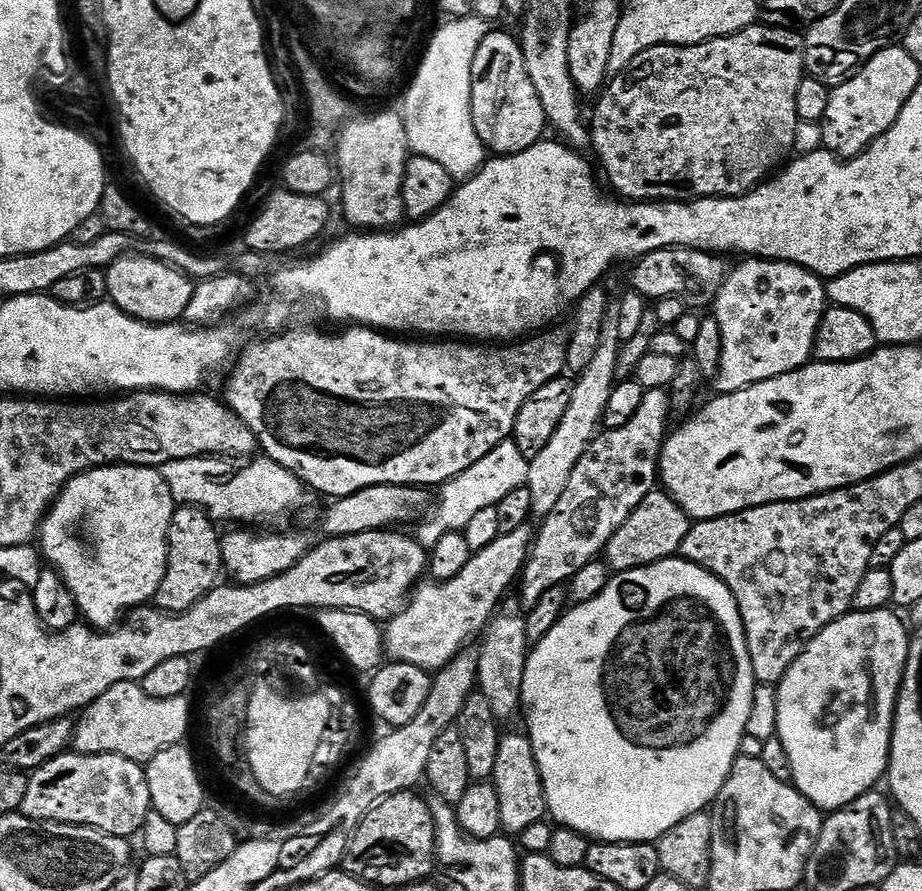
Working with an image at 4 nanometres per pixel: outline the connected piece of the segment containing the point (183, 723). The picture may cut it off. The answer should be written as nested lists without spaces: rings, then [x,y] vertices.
[[[123,680],[79,713],[74,724],[71,747],[83,756],[114,754],[137,762],[153,760],[163,748],[181,743],[188,732],[187,695],[155,700],[134,680]]]

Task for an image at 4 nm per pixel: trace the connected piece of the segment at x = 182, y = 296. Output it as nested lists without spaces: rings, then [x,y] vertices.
[[[129,254],[118,258],[104,272],[107,299],[130,318],[147,324],[175,324],[184,320],[186,306],[194,298],[196,284],[191,276],[179,272],[173,264],[156,260],[153,256]]]

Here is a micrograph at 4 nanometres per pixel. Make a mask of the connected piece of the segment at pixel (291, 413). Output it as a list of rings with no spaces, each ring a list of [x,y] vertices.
[[[348,326],[344,332],[319,332],[316,328],[289,327],[279,334],[269,335],[269,340],[256,340],[253,344],[243,345],[242,351],[235,357],[232,377],[228,380],[228,396],[226,403],[233,412],[250,426],[256,436],[259,451],[269,460],[281,464],[300,479],[300,483],[321,492],[327,498],[349,496],[363,488],[382,486],[383,484],[407,484],[409,486],[439,486],[453,480],[462,470],[474,466],[478,458],[486,458],[496,444],[512,436],[512,427],[518,418],[518,410],[522,410],[524,397],[534,394],[534,390],[542,390],[546,382],[556,380],[565,375],[568,363],[569,333],[560,326],[551,330],[541,330],[519,342],[508,342],[503,346],[485,346],[480,342],[425,342],[420,338],[397,338],[385,334],[375,328]]]

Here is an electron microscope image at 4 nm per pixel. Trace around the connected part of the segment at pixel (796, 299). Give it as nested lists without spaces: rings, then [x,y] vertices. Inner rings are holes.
[[[744,258],[739,262],[741,264],[733,272],[731,269],[725,275],[714,305],[716,321],[722,326],[722,362],[714,377],[715,391],[720,394],[737,392],[803,368],[813,359],[816,331],[824,317],[824,309],[830,304],[825,281],[802,266],[785,260],[759,258]]]

